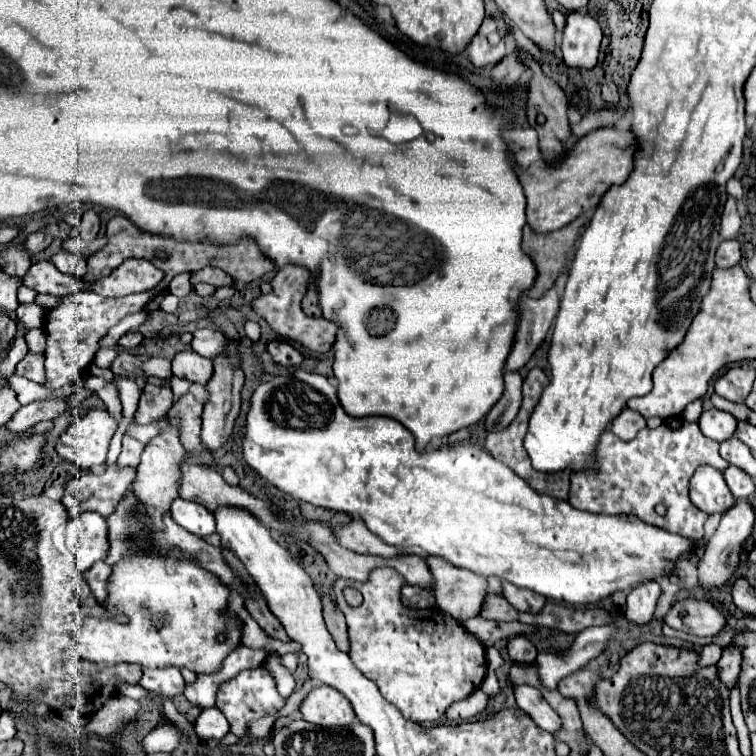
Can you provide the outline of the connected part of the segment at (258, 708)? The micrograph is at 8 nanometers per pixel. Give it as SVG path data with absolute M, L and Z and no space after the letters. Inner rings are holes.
M264 667L240 671L232 681L224 683L216 695L216 707L226 715L230 723L230 731L238 737L246 737L246 723L260 719L264 715L276 715L286 701L276 691L276 681L272 673Z

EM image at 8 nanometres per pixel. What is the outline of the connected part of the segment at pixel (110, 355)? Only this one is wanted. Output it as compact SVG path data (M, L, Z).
M117 347L101 349L95 355L94 363L102 368L109 368L118 355Z

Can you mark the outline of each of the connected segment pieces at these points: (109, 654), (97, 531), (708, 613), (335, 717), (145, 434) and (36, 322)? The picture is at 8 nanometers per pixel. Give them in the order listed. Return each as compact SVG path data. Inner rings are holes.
M138 551L124 555L114 567L112 575L108 579L108 597L102 603L102 607L108 613L124 611L130 619L128 625L120 625L116 621L98 621L96 617L86 617L82 623L82 629L76 633L76 655L84 661L112 667L120 663L136 663L140 667L178 667L178 669L190 669L196 675L208 675L216 673L224 657L232 653L240 645L240 625L242 621L234 619L228 613L228 597L230 589L220 583L216 575L212 575L206 569L200 569L198 561L192 557L168 557L160 553L150 551ZM218 633L226 633L226 641L220 643L216 639Z
M84 511L72 519L66 529L66 545L78 561L78 569L86 571L108 553L106 517L96 511Z
M682 599L664 615L664 623L690 635L714 637L726 625L726 617L708 601Z
M328 685L310 691L300 705L300 713L304 721L320 727L348 727L356 721L348 699Z
M128 425L128 431L126 431L130 437L142 441L144 445L148 445L156 435L160 435L160 425L144 425L144 429L136 429L136 425Z
M34 302L19 304L16 314L19 318L23 317L23 325L28 330L41 327L44 323L43 309Z

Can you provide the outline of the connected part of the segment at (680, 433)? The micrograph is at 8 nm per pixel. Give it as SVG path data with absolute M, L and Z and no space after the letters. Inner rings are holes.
M682 421L680 427L672 429L666 423L656 429L642 429L638 437L632 441L618 439L612 431L606 431L598 445L598 471L574 473L570 477L570 499L568 503L580 511L590 513L606 513L606 515L636 515L648 525L658 529L702 539L704 537L704 521L706 513L700 513L688 497L688 483L694 471L700 465L710 465L718 471L728 467L718 455L716 441L704 437L700 433L698 423ZM662 503L666 507L664 515L658 515L654 507Z

